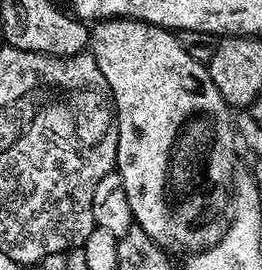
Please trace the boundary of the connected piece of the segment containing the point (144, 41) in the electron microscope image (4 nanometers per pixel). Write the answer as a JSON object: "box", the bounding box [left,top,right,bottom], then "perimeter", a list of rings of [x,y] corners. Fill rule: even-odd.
{"box":[90,18,238,254],"perimeter":[[[106,18],[97,21],[90,30],[90,53],[94,56],[98,68],[102,68],[102,76],[106,76],[106,84],[110,84],[110,92],[116,102],[116,127],[120,139],[116,149],[115,173],[122,176],[122,188],[126,188],[126,198],[130,200],[130,212],[135,225],[140,226],[146,232],[146,236],[150,236],[150,240],[154,240],[169,252],[184,250],[183,252],[188,254],[196,254],[200,250],[210,248],[224,235],[224,227],[230,221],[230,187],[233,185],[234,171],[237,169],[235,166],[238,131],[233,111],[226,104],[226,100],[222,100],[218,88],[214,88],[214,80],[210,80],[207,65],[192,59],[182,49],[182,44],[178,44],[173,31],[133,18]]]}

